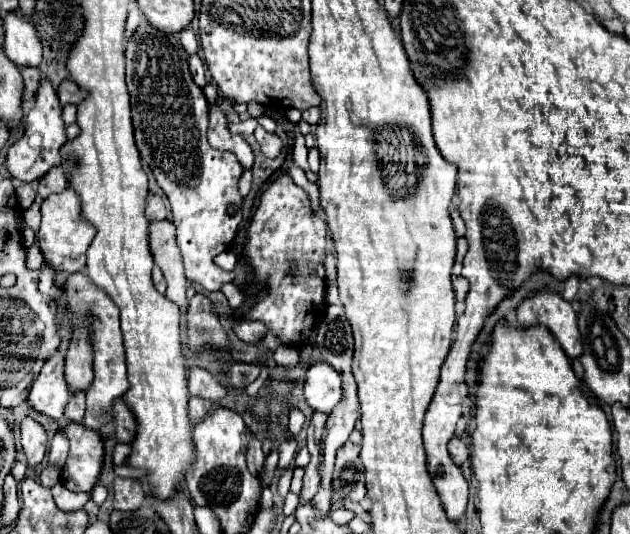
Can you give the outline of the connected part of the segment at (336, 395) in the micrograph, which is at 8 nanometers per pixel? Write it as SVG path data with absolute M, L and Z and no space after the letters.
M312 363L306 371L304 395L314 411L330 415L344 397L342 379L328 363Z

